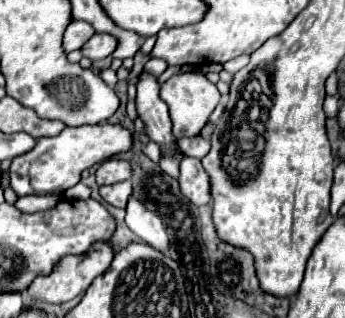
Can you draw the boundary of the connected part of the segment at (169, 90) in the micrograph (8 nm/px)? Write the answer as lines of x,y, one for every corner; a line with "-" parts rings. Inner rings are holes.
178,73
170,77
162,87
160,87
160,99
164,99
170,107
170,117
172,117
172,131
176,139
180,137
192,137
200,135
202,127
208,123
214,107
220,101
220,93
214,83
206,79
202,73

